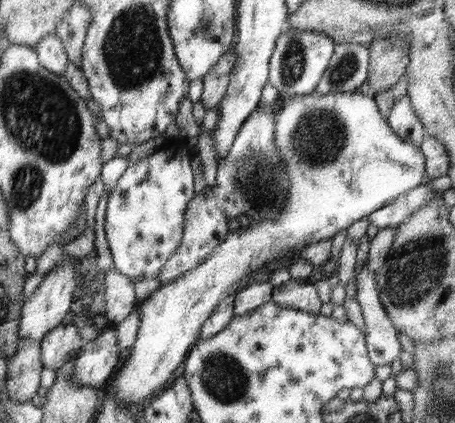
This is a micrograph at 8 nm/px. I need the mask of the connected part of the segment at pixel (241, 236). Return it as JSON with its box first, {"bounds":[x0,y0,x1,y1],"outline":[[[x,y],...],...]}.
{"bounds":[112,91,430,406],"outline":[[[360,91],[335,92],[282,98],[279,104],[276,130],[276,144],[282,152],[283,162],[287,164],[290,186],[286,200],[274,218],[263,222],[252,222],[249,228],[230,232],[229,237],[209,255],[201,266],[173,279],[161,283],[155,293],[145,301],[139,302],[139,327],[136,342],[131,348],[129,358],[115,374],[112,383],[115,399],[127,406],[129,402],[141,402],[149,398],[157,388],[167,388],[173,372],[183,364],[189,348],[199,339],[201,324],[213,314],[223,298],[235,294],[241,282],[253,278],[259,270],[266,269],[271,260],[283,256],[295,256],[314,242],[333,239],[338,233],[345,232],[351,224],[369,218],[371,214],[390,205],[399,197],[410,193],[421,185],[428,185],[430,177],[426,171],[425,156],[422,148],[407,142],[379,112],[372,93]]]}

